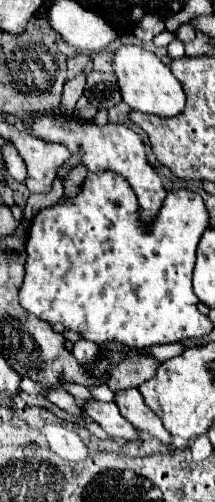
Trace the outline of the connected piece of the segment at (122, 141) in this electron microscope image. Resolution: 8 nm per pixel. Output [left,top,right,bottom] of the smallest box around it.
[25,112,167,226]

